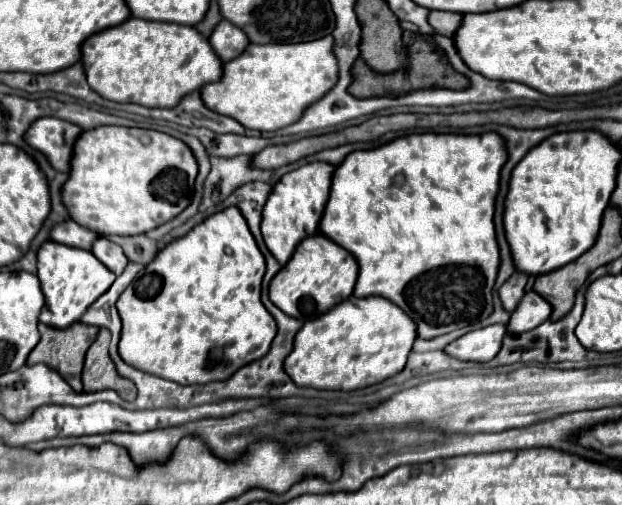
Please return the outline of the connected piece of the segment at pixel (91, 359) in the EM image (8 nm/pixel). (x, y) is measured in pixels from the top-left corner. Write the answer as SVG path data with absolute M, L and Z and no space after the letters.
M102 328L94 340L94 344L86 352L86 362L84 362L84 372L82 372L82 382L84 382L84 392L96 392L110 388L120 394L122 400L132 402L136 400L136 386L118 376L114 362L108 356L108 344L110 344L110 332Z

